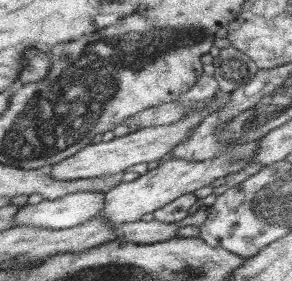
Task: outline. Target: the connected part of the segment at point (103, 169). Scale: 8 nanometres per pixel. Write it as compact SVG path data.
M229 94L214 99L209 105L197 111L190 111L190 114L186 118L182 118L182 120L178 120L174 124L142 128L136 132L129 133L125 137L115 137L113 140L107 142L92 142L88 146L81 148L76 154L61 160L47 170L54 180L67 181L83 178L98 178L108 174L118 174L119 172L124 173L124 170L128 166L134 166L134 164L142 164L142 162L148 164L149 162L154 162L154 160L161 161L175 146L178 146L184 139L190 137L190 131L194 127L200 125L208 115L219 110L228 101Z

